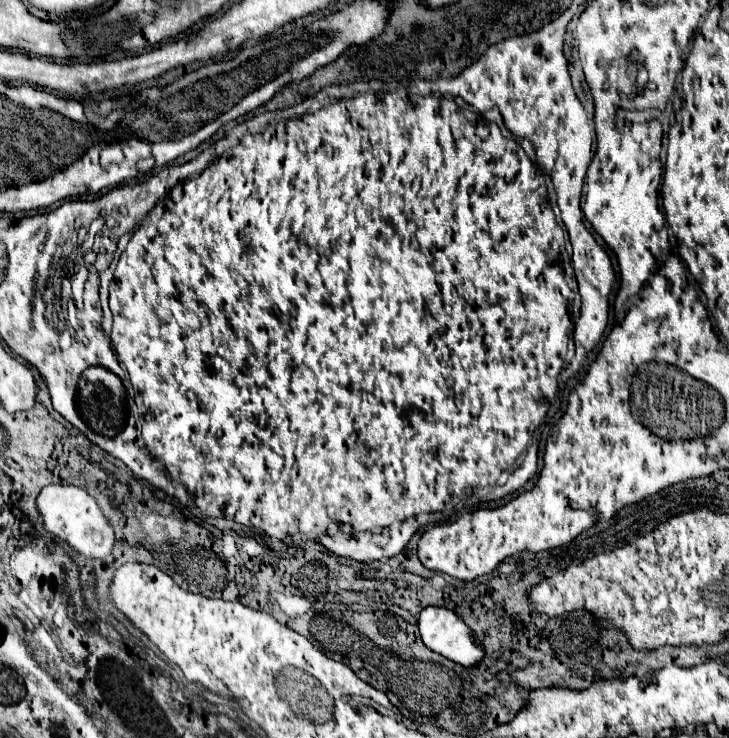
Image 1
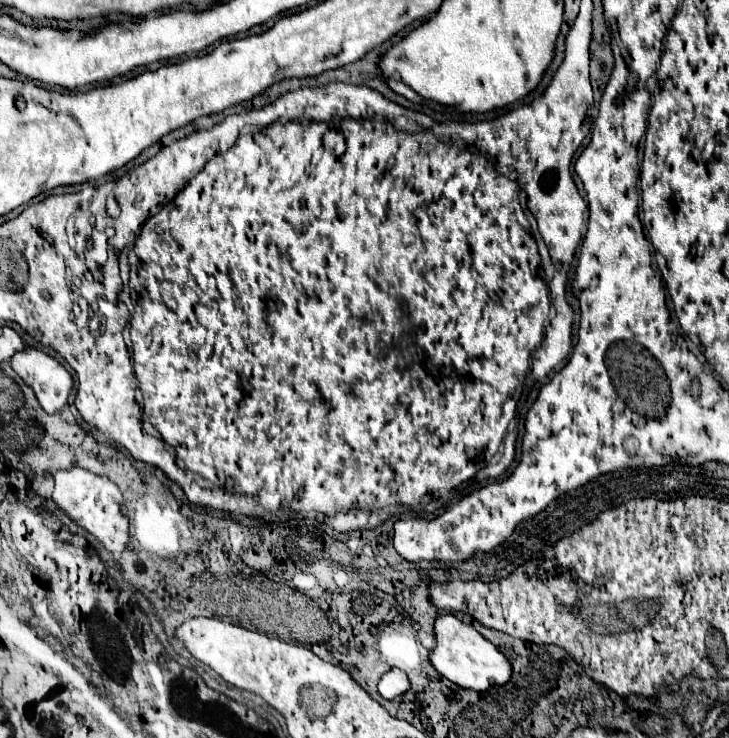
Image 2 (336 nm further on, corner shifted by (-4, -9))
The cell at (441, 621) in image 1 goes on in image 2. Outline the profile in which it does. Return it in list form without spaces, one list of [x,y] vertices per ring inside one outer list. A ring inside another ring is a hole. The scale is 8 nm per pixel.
[[[440,615],[434,623],[434,635],[436,635],[436,647],[430,651],[430,663],[440,675],[450,679],[452,683],[464,689],[486,691],[490,685],[504,685],[510,679],[512,675],[510,661],[474,627],[462,623],[458,617]]]

